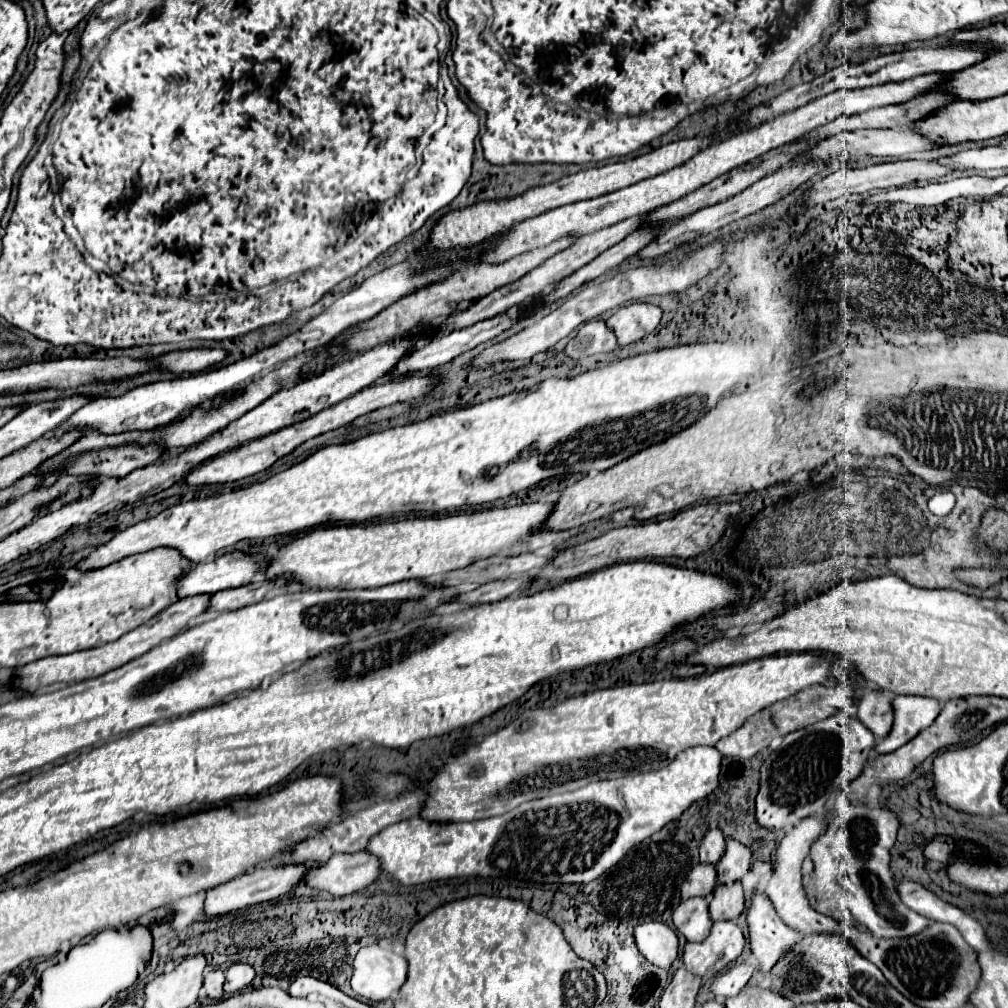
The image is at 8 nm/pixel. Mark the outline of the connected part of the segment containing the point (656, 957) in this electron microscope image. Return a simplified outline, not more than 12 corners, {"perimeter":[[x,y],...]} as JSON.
{"perimeter":[[664,923],[634,929],[640,953],[656,967],[670,969],[678,937]]}

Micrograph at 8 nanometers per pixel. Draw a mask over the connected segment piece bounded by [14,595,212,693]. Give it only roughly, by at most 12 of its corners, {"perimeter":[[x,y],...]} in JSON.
{"perimeter":[[192,595],[120,639],[18,669],[16,687],[104,675],[172,639],[210,607]]}

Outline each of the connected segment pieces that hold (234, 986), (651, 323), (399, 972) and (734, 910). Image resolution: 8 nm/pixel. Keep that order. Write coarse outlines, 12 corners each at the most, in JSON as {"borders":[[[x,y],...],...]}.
{"borders":[[[236,963],[226,971],[224,993],[244,991],[256,977],[254,967]],[[634,301],[606,323],[620,345],[652,333],[662,309]],[[380,945],[354,959],[352,989],[368,1001],[396,997],[408,961]],[[740,883],[718,885],[712,921],[734,921],[744,911]]]}

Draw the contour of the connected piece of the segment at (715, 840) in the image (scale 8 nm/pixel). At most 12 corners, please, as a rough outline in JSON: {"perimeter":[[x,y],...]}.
{"perimeter":[[710,829],[700,843],[700,861],[716,865],[726,837]]}

